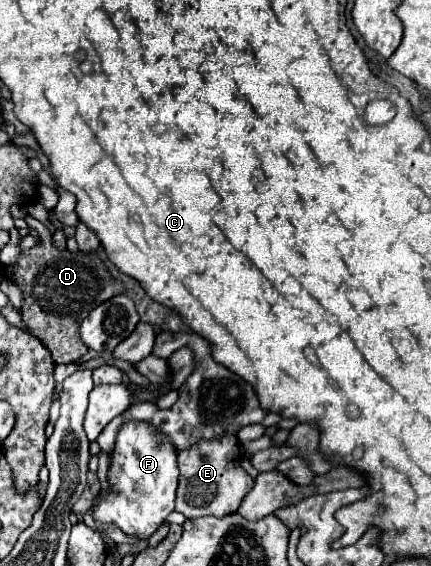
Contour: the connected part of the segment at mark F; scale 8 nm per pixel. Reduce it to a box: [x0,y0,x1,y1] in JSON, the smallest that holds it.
[92,421,178,539]

